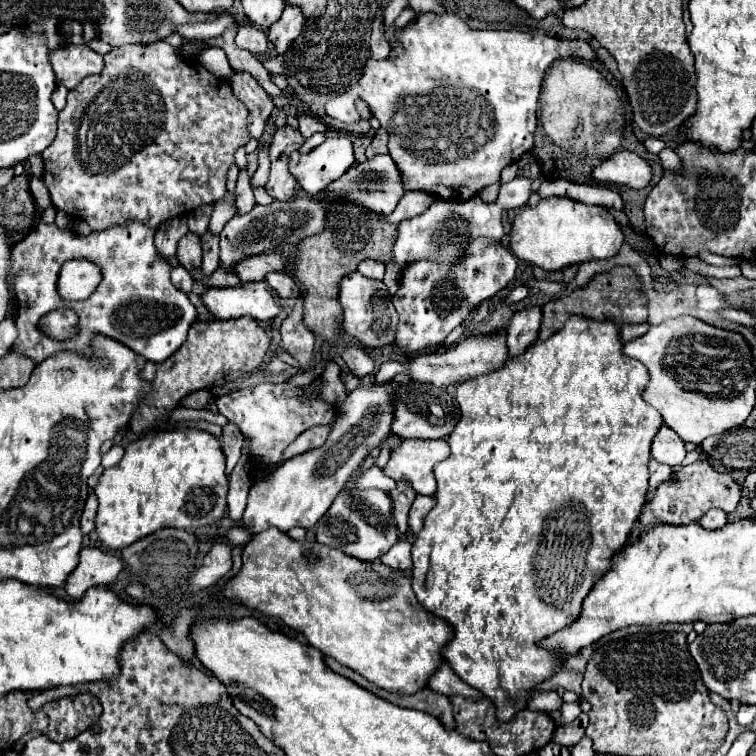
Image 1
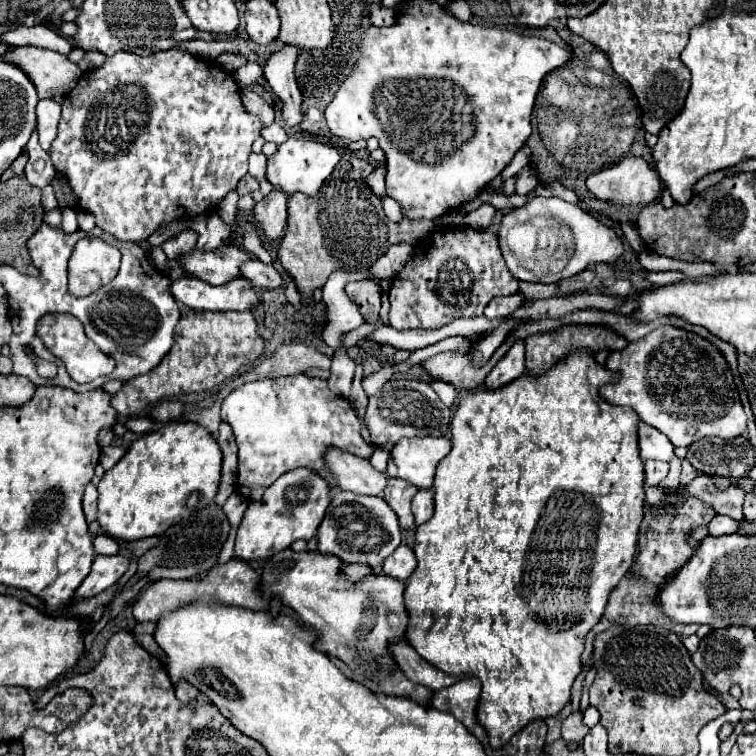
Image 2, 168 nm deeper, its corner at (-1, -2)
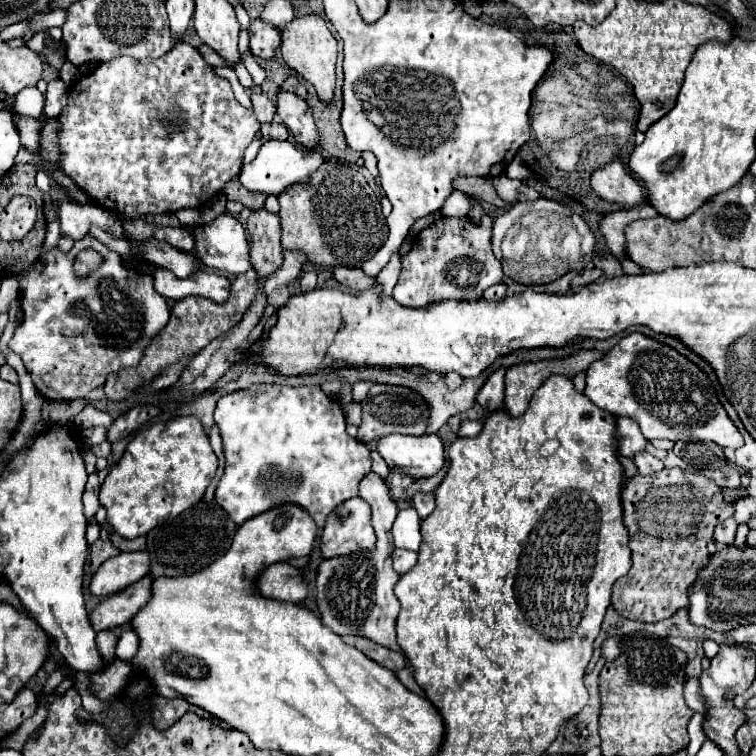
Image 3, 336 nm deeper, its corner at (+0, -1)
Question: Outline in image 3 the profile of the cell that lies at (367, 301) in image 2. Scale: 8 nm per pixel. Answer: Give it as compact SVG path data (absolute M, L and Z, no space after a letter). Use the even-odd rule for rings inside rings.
M335 267L333 275L335 275L335 279L337 279L343 287L347 287L347 289L351 289L351 291L365 291L365 289L371 289L373 283L375 283L375 281L373 281L371 277L367 277L361 269Z

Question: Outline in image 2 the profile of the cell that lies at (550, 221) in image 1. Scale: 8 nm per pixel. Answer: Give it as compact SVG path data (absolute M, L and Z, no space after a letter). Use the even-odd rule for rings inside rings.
M532 198L528 200L526 206L508 212L500 222L498 238L510 274L516 280L524 280L524 282L554 284L564 278L576 276L580 270L584 270L590 264L600 264L600 262L612 264L622 254L622 242L612 228L600 224L594 216L586 214L578 204L568 204L560 198Z

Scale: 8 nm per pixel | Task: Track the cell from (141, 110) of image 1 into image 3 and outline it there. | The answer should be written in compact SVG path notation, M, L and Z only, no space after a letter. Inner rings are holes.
M177 43L167 55L159 57L159 59L133 59L133 57L115 57L111 61L101 63L95 71L91 71L89 75L83 75L81 79L77 79L71 87L69 87L69 101L67 107L63 109L63 113L59 115L61 121L61 131L59 131L59 165L63 169L65 175L73 177L73 181L77 181L77 187L83 189L99 207L119 213L123 217L129 219L139 219L145 215L161 215L161 213L175 213L179 209L187 209L187 207L195 207L195 209L203 209L215 195L221 193L223 185L241 173L243 167L243 153L247 149L247 145L253 141L255 133L259 131L259 121L255 119L253 111L243 107L233 91L231 91L231 83L223 77L219 77L211 65L207 65L207 61L203 59L203 55L199 53L197 47L189 45L189 43Z

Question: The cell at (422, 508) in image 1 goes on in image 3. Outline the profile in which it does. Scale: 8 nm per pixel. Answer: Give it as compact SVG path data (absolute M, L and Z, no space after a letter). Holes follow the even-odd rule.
M417 493L413 497L413 507L417 509L421 519L429 517L433 513L433 509L435 509L435 493Z

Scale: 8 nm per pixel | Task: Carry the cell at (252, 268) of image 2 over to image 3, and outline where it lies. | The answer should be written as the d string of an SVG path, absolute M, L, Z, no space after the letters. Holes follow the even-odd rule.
M221 213L211 223L195 227L193 235L195 235L195 253L197 253L197 257L201 259L203 265L213 267L223 275L243 275L243 273L253 269L245 227L233 215Z

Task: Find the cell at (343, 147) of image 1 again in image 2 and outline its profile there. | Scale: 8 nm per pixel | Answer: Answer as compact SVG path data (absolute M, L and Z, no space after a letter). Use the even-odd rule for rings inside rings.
M288 138L284 144L278 146L276 154L268 156L266 178L270 180L270 184L274 188L286 192L288 196L294 194L294 192L314 196L320 190L320 186L324 184L324 180L332 174L338 160L340 160L340 152L330 144L322 144L322 142L316 142L316 140Z

